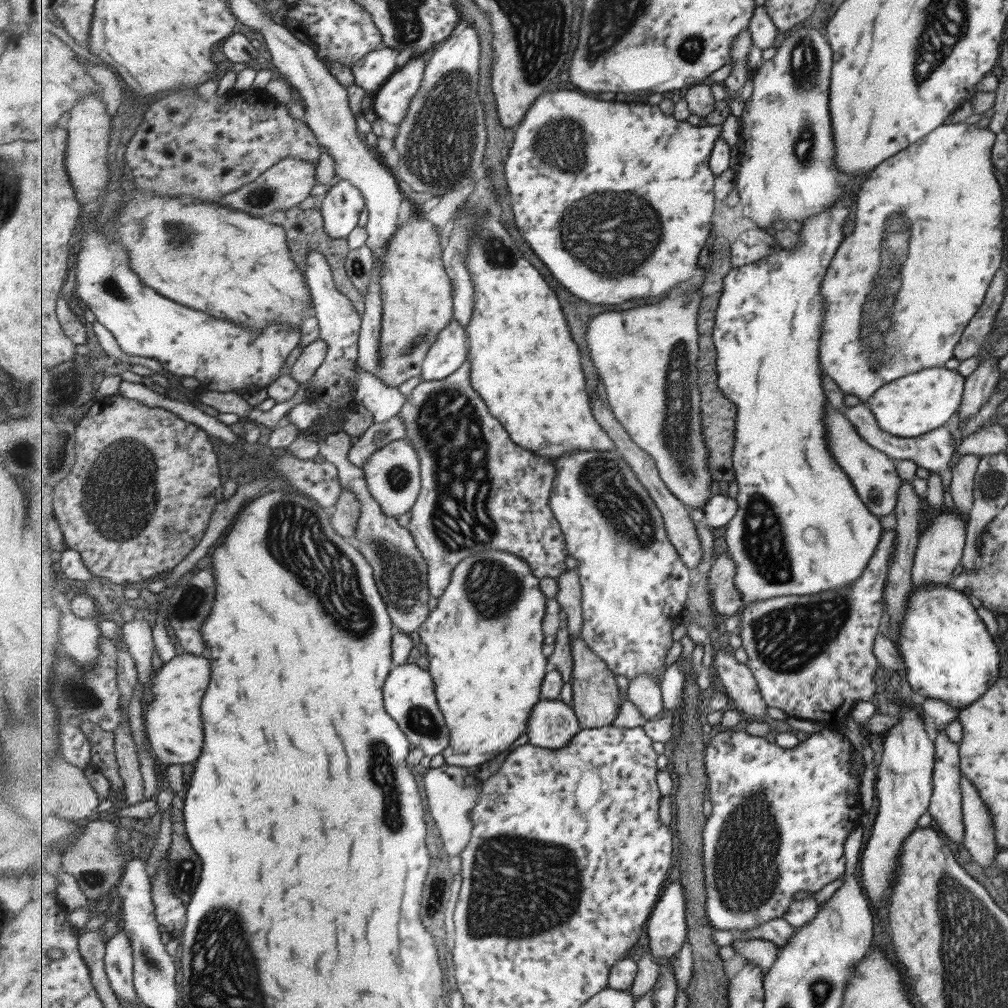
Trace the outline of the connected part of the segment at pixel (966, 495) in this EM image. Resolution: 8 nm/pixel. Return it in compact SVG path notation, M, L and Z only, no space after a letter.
M973 454L961 456L952 468L950 480L950 495L956 512L968 520L969 510L972 508L972 484L979 457Z

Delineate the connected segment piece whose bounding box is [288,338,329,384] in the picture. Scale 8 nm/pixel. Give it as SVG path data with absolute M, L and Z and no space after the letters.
M318 338L309 343L300 354L288 374L298 380L299 384L313 380L329 353L329 344Z

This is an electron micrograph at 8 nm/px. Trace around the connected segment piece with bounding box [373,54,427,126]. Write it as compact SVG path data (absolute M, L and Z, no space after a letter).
M419 54L409 61L381 86L373 98L374 116L401 124L409 114L411 102L423 84L427 55Z

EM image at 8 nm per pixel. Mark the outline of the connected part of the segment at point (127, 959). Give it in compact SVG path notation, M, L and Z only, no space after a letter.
M123 929L106 944L105 966L118 1002L137 1004L139 998L134 986L133 944Z

